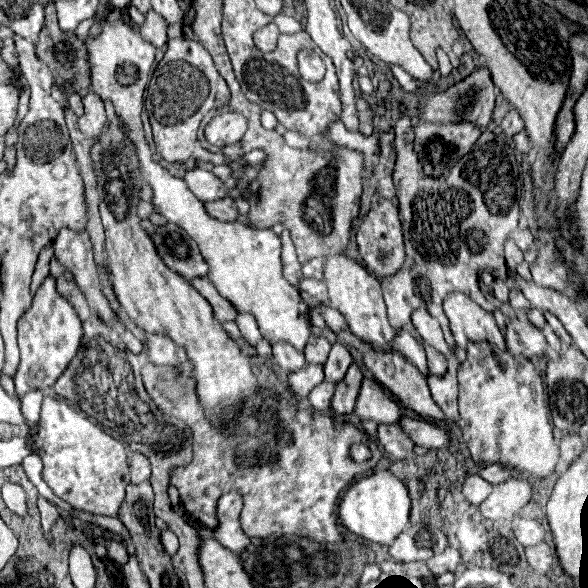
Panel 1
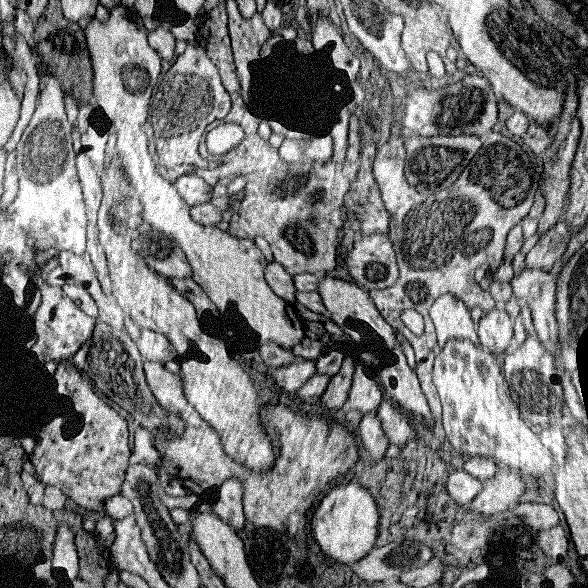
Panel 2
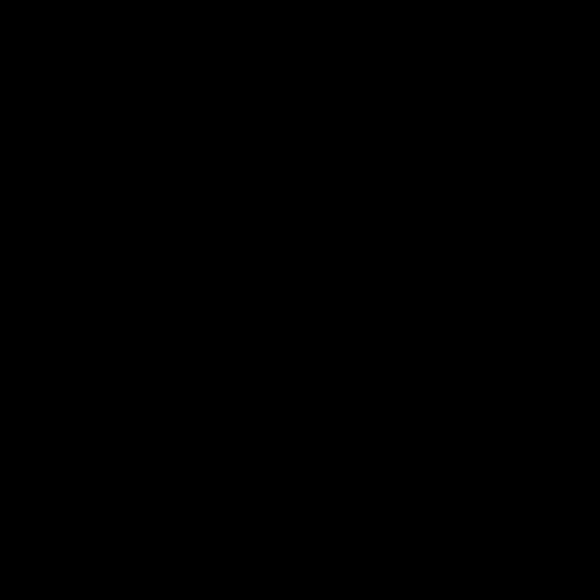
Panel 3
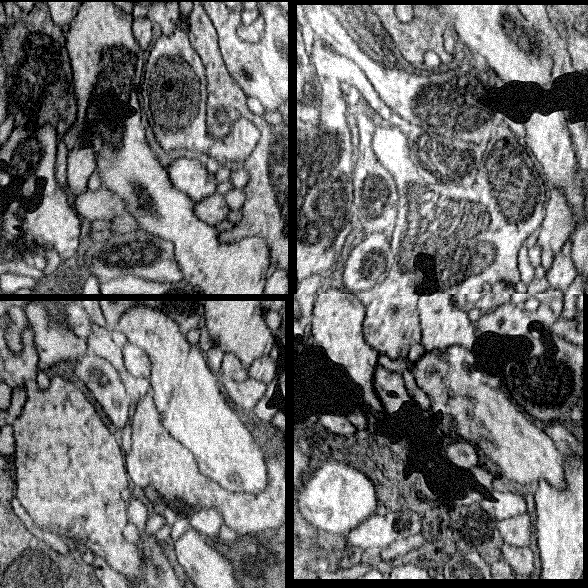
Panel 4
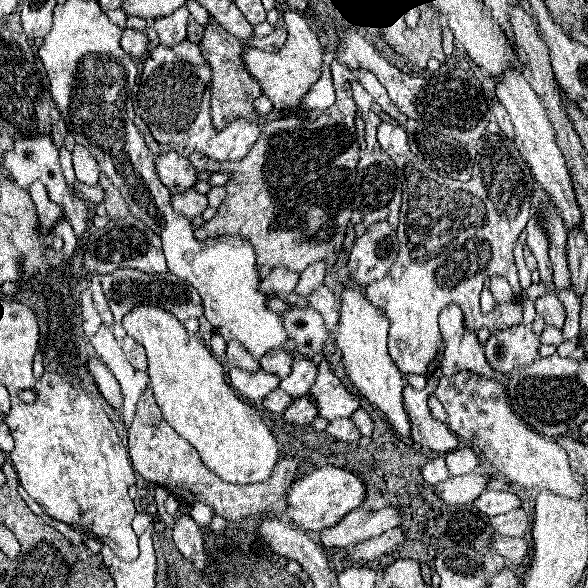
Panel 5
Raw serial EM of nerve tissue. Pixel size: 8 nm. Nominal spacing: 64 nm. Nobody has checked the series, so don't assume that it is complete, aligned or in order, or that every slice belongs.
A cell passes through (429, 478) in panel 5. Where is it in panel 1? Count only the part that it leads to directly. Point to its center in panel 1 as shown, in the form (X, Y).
(477, 491)

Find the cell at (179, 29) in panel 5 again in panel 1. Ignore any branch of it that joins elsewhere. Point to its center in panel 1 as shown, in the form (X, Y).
(164, 2)

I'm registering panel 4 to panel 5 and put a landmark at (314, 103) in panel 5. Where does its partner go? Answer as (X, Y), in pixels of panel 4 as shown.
(302, 102)

